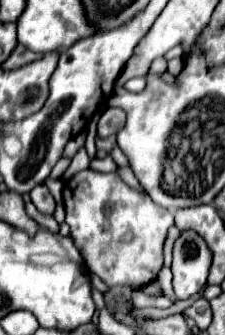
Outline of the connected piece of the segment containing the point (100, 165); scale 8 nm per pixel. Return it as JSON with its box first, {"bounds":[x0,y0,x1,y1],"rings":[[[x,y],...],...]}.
{"bounds":[90,154,118,173],"rings":[[[108,154],[106,157],[102,159],[95,157],[92,160],[90,160],[90,168],[99,172],[109,173],[116,172],[118,165]]]}

